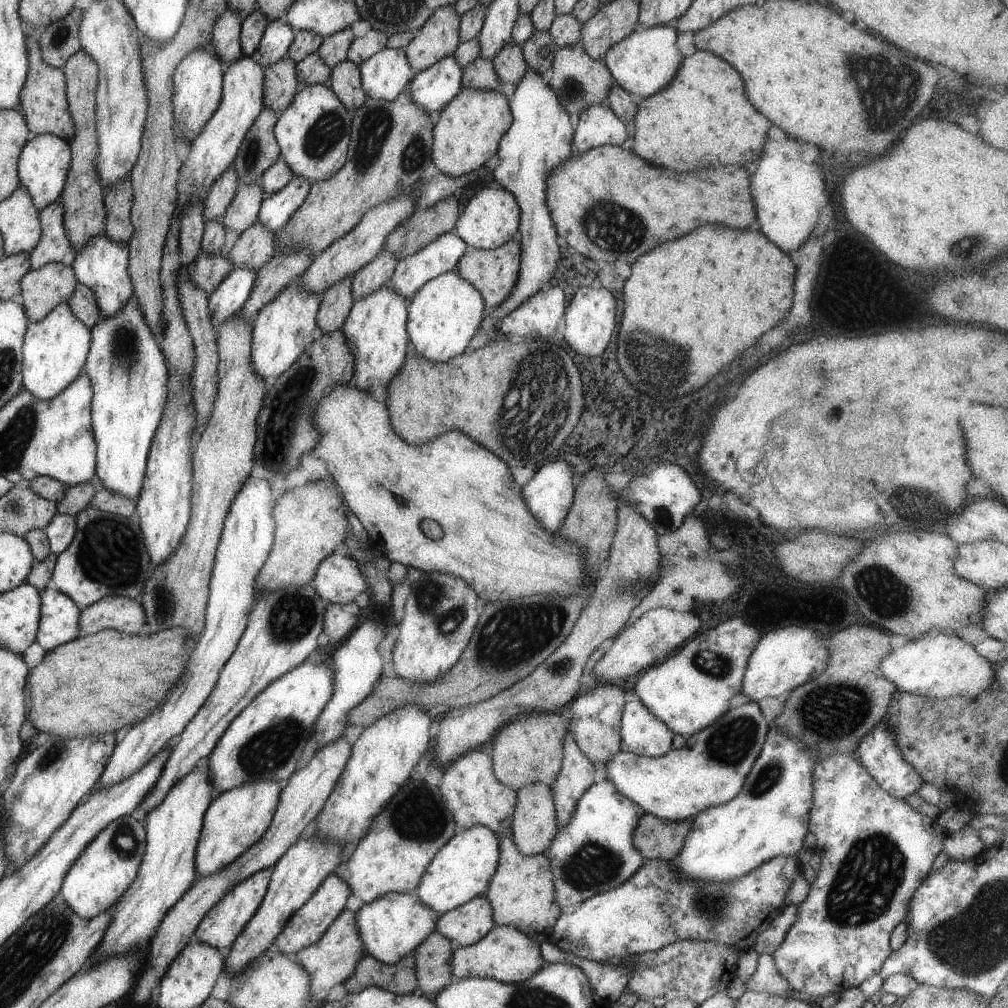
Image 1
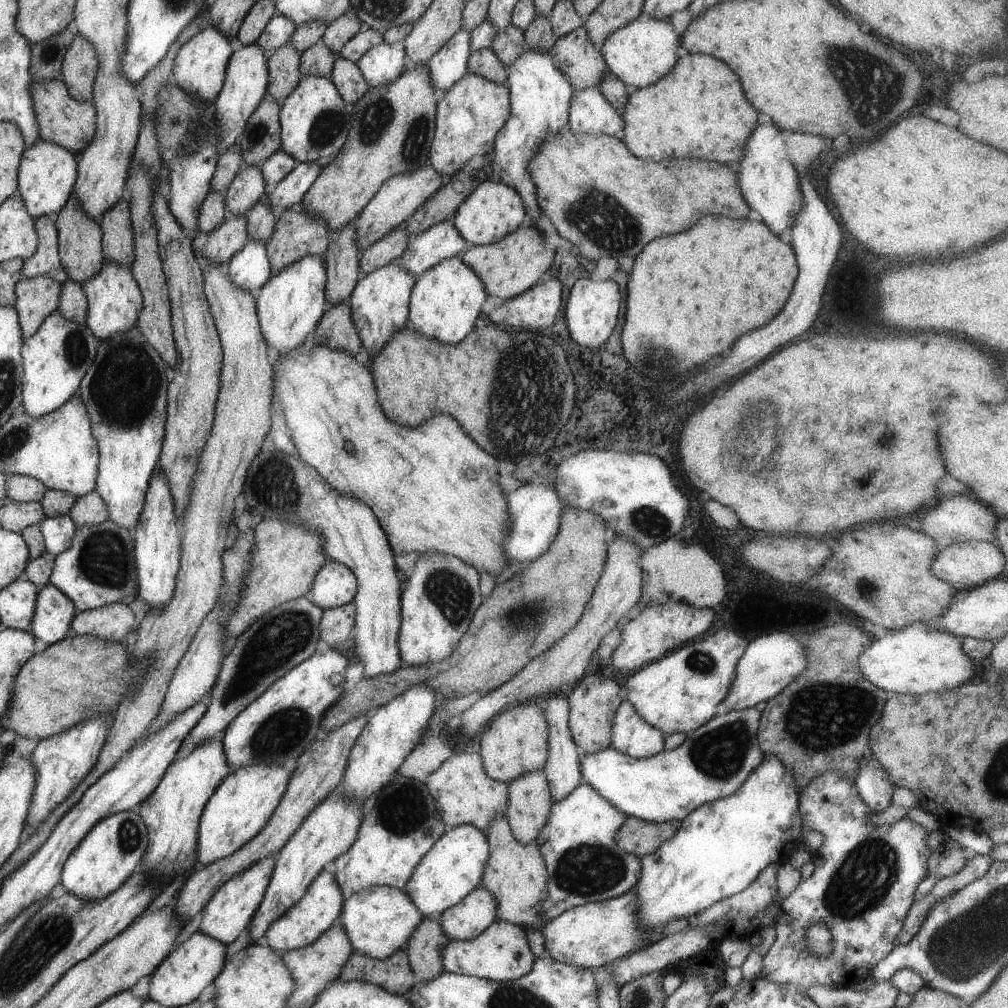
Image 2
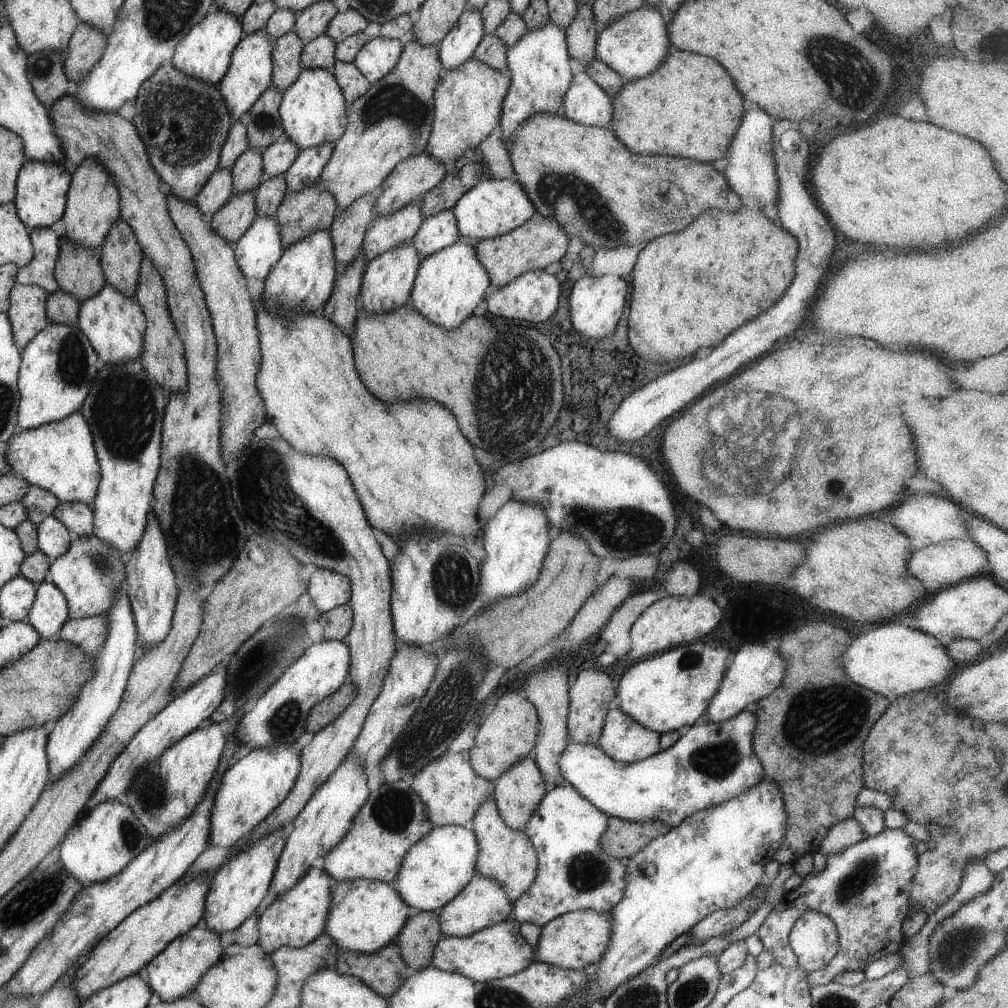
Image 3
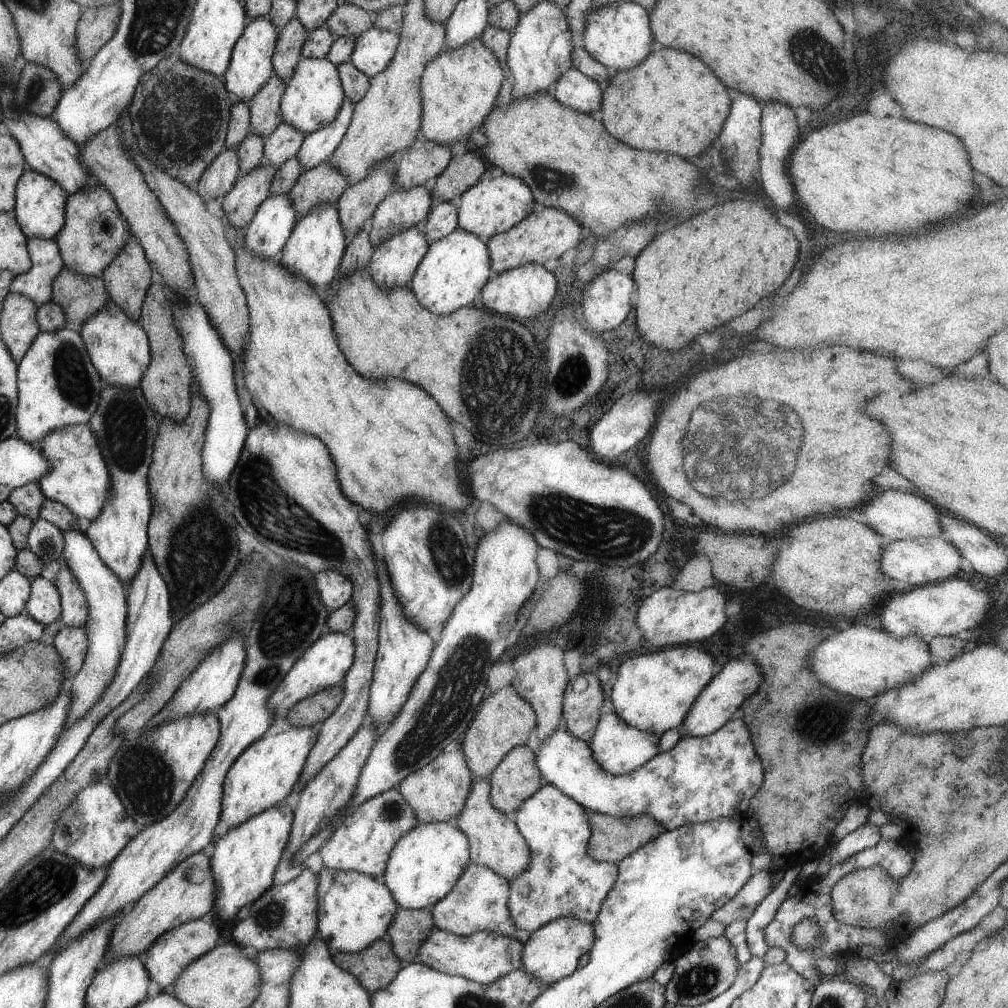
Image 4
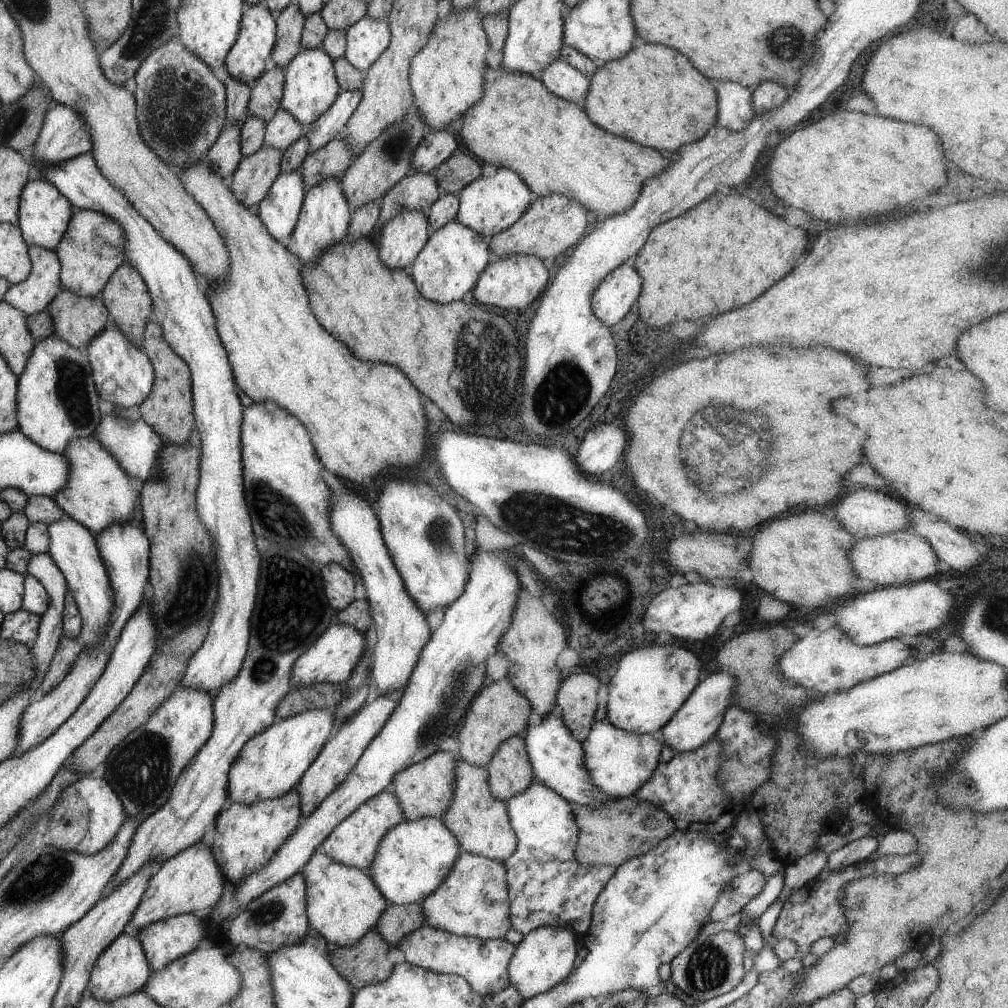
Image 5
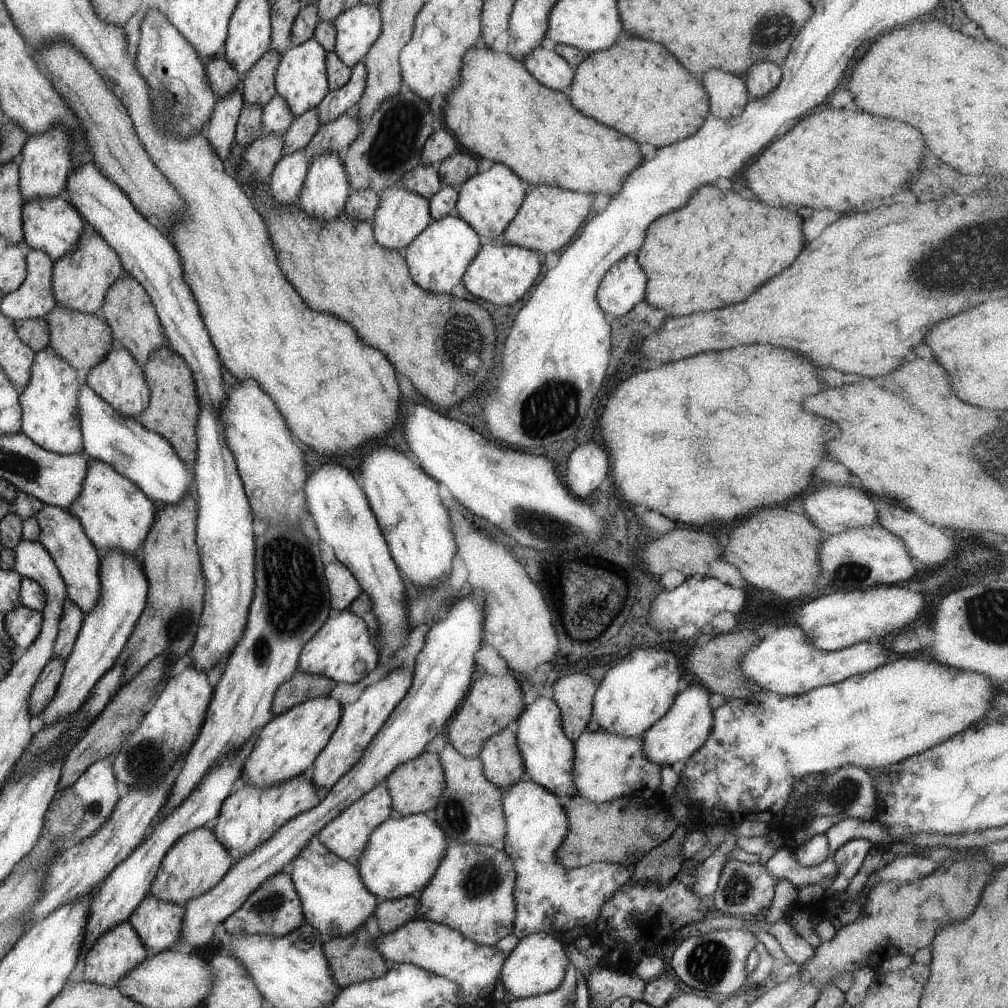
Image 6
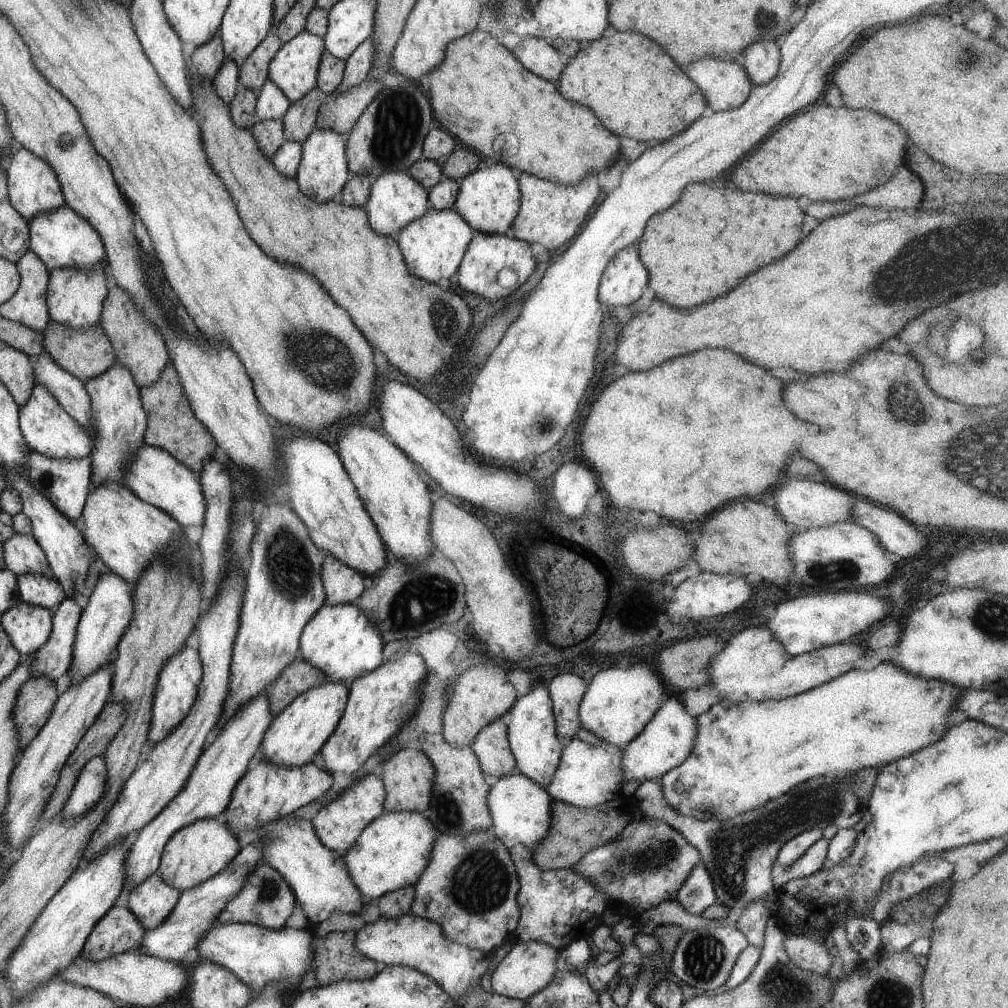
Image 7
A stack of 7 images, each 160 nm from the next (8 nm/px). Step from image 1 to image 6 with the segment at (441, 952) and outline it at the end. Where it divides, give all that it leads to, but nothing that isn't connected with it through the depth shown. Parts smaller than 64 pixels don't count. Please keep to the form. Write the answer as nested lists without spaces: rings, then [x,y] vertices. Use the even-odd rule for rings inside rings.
[[[410,895],[396,900],[385,900],[378,904],[374,916],[377,918],[381,934],[390,934],[403,927],[408,921],[416,918],[418,905],[417,895]]]

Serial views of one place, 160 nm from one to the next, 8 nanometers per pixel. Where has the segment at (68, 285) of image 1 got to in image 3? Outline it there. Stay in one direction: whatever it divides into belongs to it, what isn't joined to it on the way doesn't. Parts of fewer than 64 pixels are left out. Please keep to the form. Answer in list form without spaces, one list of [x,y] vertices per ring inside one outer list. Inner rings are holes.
[[[19,282],[11,291],[11,306],[7,313],[20,348],[26,347],[50,322],[46,309],[48,296],[50,294],[43,286],[21,285]]]

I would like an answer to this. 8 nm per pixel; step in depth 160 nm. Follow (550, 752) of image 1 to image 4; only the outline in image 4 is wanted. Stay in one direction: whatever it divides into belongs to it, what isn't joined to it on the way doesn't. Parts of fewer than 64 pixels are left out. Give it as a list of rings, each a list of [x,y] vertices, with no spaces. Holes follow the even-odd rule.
[[[511,684],[488,696],[481,702],[475,718],[461,739],[461,749],[474,778],[490,780],[494,769],[514,747],[532,744],[536,725],[535,710],[529,702],[520,698]]]

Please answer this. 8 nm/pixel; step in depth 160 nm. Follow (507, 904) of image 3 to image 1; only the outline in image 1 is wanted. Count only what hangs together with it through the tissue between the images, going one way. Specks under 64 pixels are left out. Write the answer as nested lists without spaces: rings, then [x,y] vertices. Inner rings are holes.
[[[480,895],[440,915],[435,931],[465,947],[484,938],[494,925],[493,908],[485,895]]]

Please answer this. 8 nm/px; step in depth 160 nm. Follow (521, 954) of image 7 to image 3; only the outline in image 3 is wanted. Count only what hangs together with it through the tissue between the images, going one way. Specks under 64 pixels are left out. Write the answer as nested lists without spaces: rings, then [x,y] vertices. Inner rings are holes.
[[[584,909],[567,912],[553,918],[541,927],[541,935],[534,949],[535,960],[565,969],[582,971],[591,964],[598,964],[604,956],[612,934],[612,917],[610,912],[598,912]]]

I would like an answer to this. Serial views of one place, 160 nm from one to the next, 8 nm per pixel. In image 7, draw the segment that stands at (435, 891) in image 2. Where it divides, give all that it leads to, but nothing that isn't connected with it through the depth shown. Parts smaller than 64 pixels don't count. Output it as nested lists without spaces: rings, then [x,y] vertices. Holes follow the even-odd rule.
[[[387,811],[375,818],[343,855],[348,872],[360,892],[368,898],[380,898],[406,887],[413,887],[428,866],[440,833],[422,813]]]

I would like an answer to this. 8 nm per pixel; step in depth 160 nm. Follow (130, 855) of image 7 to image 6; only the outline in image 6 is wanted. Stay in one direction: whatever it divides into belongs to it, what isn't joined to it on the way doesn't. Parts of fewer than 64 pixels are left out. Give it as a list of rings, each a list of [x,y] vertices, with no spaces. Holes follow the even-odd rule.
[[[239,751],[232,755],[230,759],[219,763],[180,807],[175,808],[170,815],[155,822],[156,826],[150,829],[150,834],[139,844],[138,848],[135,848],[131,856],[120,863],[103,880],[91,900],[91,911],[87,916],[87,932],[83,940],[80,960],[87,958],[87,953],[105,933],[111,931],[114,927],[118,927],[119,924],[128,922],[139,908],[140,903],[150,894],[151,884],[162,866],[163,859],[176,842],[187,832],[203,827],[208,820],[212,820],[219,815],[222,804],[226,802],[234,781],[242,776],[243,765],[240,765],[240,762],[236,760]]]

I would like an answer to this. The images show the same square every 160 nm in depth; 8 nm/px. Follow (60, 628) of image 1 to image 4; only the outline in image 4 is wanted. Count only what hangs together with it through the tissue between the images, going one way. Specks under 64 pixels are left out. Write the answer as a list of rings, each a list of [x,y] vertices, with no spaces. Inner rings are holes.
[[[45,575],[33,579],[26,614],[46,627],[61,618],[62,612],[62,598],[54,581]]]

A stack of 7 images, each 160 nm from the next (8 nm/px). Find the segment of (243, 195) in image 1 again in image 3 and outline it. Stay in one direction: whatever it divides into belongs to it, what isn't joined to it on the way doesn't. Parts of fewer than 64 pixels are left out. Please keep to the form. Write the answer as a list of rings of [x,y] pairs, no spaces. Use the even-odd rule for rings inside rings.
[[[248,147],[243,155],[232,165],[231,175],[233,194],[241,195],[246,191],[254,191],[262,182],[263,153],[258,149]]]

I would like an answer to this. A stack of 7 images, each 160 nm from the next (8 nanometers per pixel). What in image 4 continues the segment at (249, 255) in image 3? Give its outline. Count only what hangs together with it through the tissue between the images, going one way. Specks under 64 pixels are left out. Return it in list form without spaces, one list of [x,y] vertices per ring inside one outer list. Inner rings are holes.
[[[287,195],[270,196],[246,227],[243,245],[254,256],[279,263],[282,251],[298,217]]]

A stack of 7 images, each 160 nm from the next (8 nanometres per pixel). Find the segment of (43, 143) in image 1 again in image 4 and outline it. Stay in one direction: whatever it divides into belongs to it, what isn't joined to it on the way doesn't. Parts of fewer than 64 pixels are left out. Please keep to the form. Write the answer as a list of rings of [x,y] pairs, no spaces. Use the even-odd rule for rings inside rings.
[[[27,168],[15,188],[14,215],[28,238],[40,237],[48,240],[59,234],[66,222],[67,195],[58,181]]]

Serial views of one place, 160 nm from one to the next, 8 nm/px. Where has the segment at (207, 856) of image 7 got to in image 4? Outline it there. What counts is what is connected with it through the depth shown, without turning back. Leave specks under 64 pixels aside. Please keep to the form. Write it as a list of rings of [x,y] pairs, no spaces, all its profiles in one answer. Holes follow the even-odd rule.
[[[202,852],[196,853],[180,863],[174,871],[168,872],[138,903],[118,918],[111,932],[104,961],[146,954],[168,931],[181,924],[210,917],[214,911],[216,894],[218,886],[211,872],[210,859]]]

